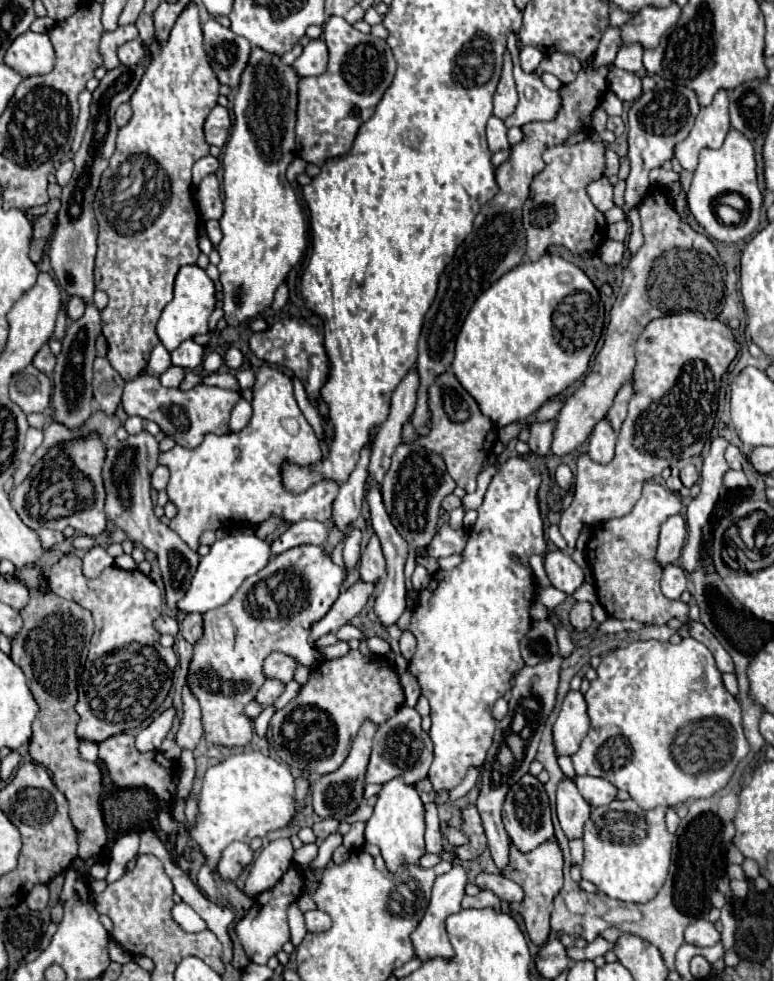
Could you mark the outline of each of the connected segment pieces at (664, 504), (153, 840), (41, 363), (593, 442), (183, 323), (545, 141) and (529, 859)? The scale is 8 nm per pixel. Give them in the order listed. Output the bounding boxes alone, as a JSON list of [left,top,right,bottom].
[[586,482,734,674],[138,830,166,864],[32,344,56,376],[588,418,616,464],[156,264,216,352],[410,68,608,436],[504,838,562,944]]

